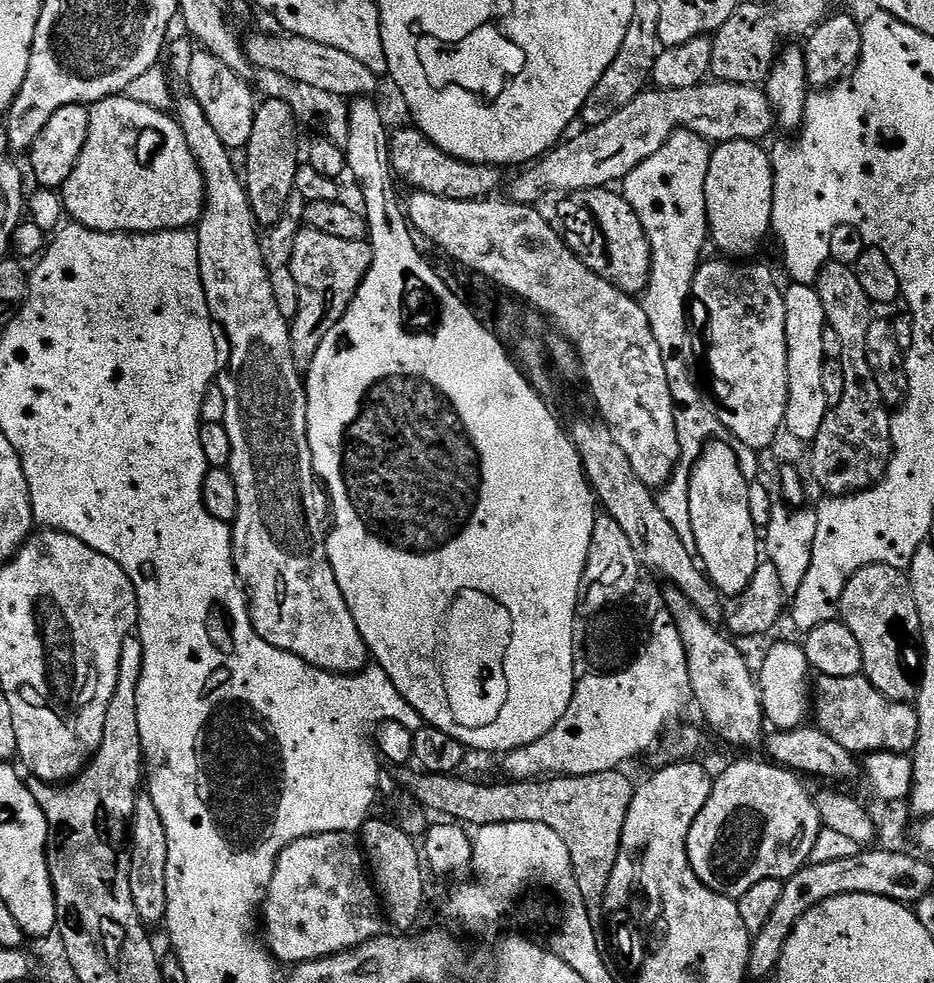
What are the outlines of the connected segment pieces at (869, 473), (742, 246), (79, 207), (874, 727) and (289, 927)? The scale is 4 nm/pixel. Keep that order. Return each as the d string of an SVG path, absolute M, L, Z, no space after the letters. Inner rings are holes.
M827 261L820 268L814 287L822 302L825 323L841 341L842 354L838 363L843 371L843 396L829 407L815 440L811 441L812 476L824 494L851 496L854 492L865 492L884 479L892 454L891 415L873 381L866 358L867 331L874 313L851 265Z
M731 140L725 144L716 144L712 148L712 157L710 158L710 166L706 170L706 184L704 186L704 194L706 196L706 210L708 211L708 230L710 233L711 243L717 244L724 253L732 258L748 258L752 251L759 246L764 240L764 235L767 237L772 225L772 162L767 151L763 152L760 149L761 145L754 140Z
M127 94L119 96L107 96L104 100L91 105L88 113L88 137L86 146L82 146L82 154L70 174L70 178L62 189L63 211L75 223L89 228L95 232L131 232L133 234L143 234L146 232L179 232L191 229L199 225L200 217L204 215L204 174L200 167L196 165L194 154L182 134L180 125L168 112L159 112L150 106L142 106L142 102L134 102Z
M863 675L847 676L846 678L834 678L833 676L820 676L814 684L814 720L820 731L824 732L838 742L846 751L853 754L875 754L886 752L911 753L916 745L918 736L918 720L915 707L911 703L898 700L888 700L884 695L874 690L871 683L865 680Z
M347 832L307 836L286 846L276 860L276 869L263 893L263 908L264 932L268 935L266 948L281 965L295 966L308 960L321 960L323 956L337 956L339 952L347 952L373 940L382 932L381 899L369 875L369 867L357 837Z

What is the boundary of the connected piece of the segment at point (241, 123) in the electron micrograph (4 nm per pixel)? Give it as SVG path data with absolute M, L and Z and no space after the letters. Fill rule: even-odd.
M196 50L188 64L188 84L192 87L189 88L190 95L196 99L198 106L202 106L202 110L206 110L206 118L210 118L214 134L218 134L230 150L244 150L250 142L258 107L257 97L245 77L239 76L233 68L228 68L209 52Z

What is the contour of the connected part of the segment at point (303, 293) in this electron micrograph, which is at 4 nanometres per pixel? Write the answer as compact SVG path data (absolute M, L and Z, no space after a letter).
M301 227L294 238L293 256L287 267L291 270L298 288L295 331L316 332L315 334L330 331L344 316L371 264L371 243L364 240L330 238L330 234L322 234L322 230Z

